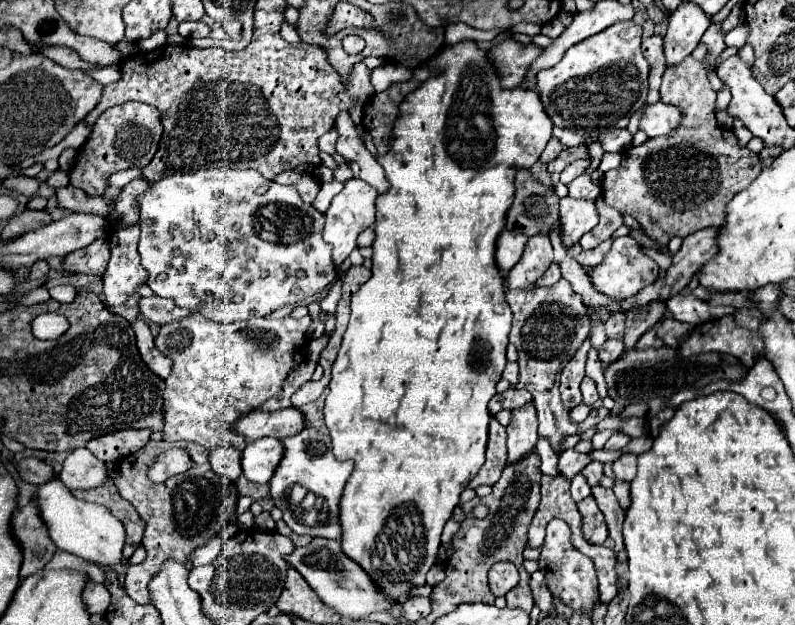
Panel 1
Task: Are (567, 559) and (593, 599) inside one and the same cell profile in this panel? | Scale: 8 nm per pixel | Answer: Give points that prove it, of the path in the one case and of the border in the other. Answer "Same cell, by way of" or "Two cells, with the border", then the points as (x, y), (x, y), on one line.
Same cell, by way of (571, 578)

